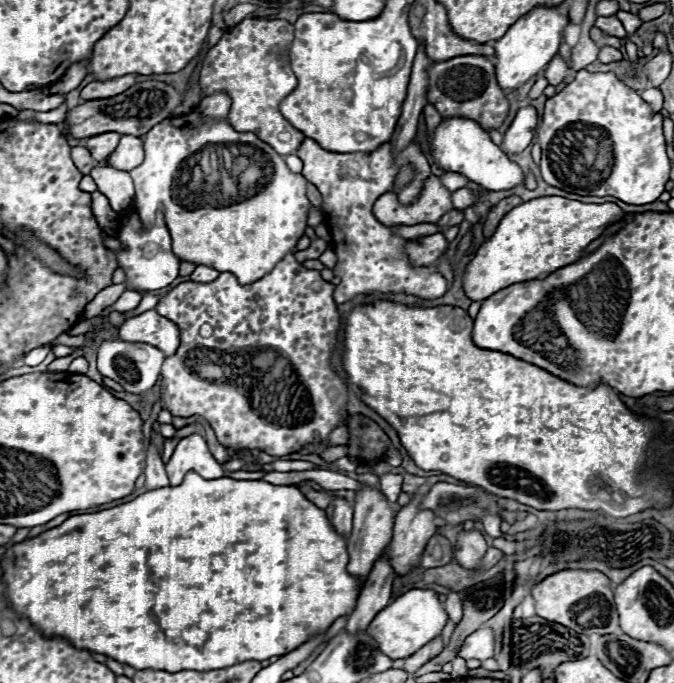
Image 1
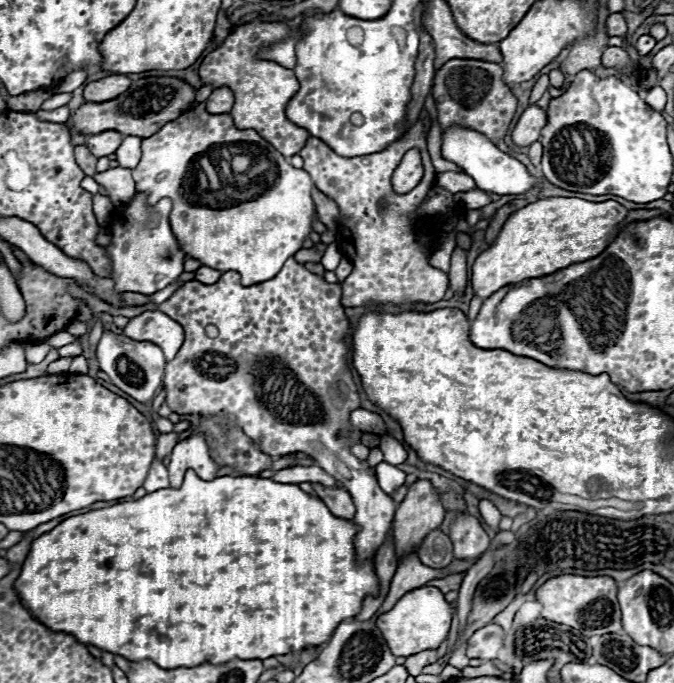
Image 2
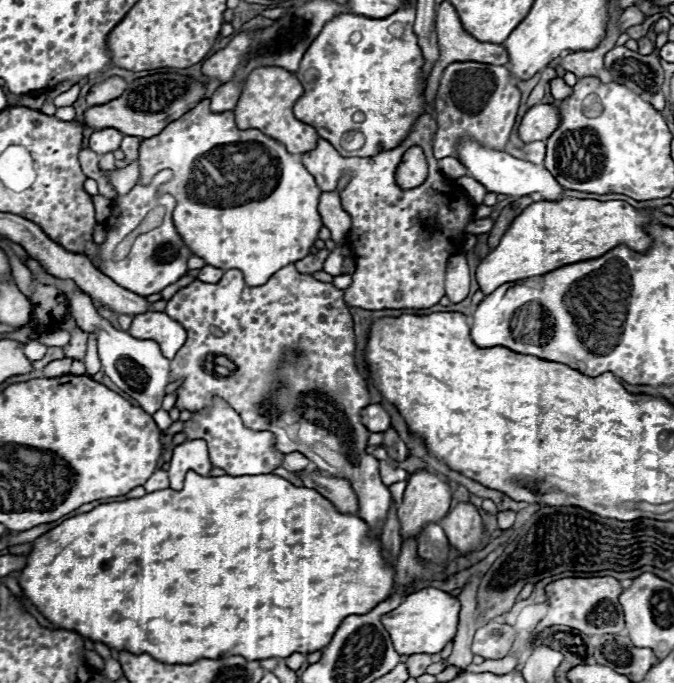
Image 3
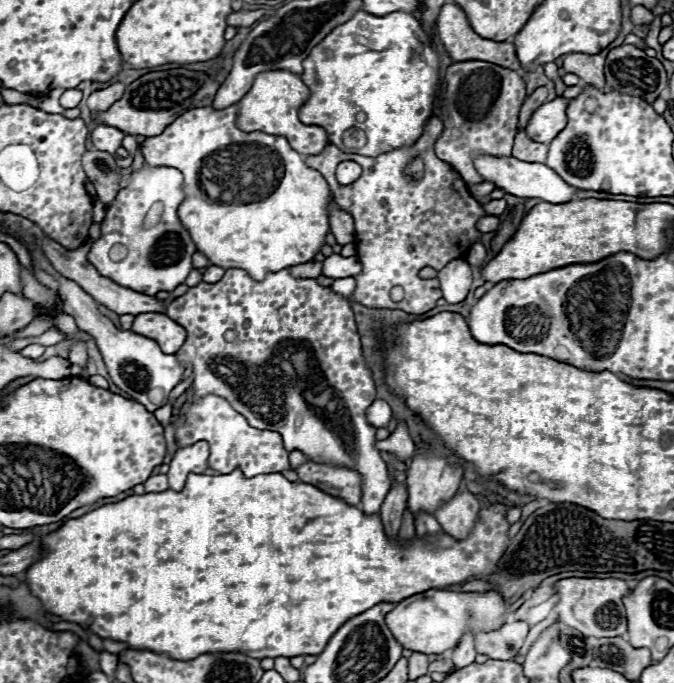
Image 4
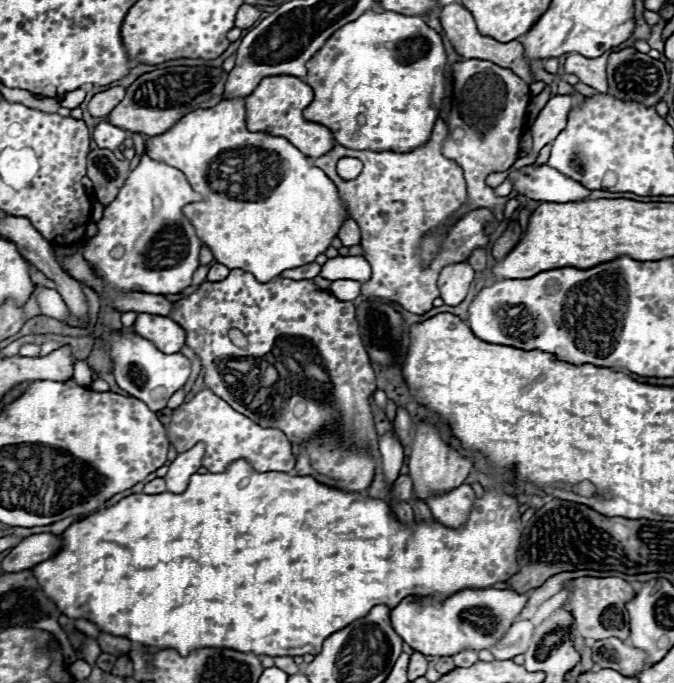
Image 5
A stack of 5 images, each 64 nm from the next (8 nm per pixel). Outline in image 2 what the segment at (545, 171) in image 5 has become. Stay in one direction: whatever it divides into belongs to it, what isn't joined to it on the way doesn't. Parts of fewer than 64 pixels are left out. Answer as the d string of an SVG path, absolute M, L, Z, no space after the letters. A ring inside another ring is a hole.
M452 128L442 136L442 140L444 140L442 156L446 160L452 160L468 176L472 176L480 190L504 196L504 194L524 194L530 188L534 188L534 186L540 188L544 184L544 176L532 176L522 162L518 162L516 158L498 150L492 142L486 140L486 136L482 136L470 128Z

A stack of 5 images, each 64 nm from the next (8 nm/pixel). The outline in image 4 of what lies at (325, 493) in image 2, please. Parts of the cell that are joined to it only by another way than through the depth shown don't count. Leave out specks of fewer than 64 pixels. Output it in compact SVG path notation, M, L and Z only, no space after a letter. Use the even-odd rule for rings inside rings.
M306 460L296 468L296 472L302 482L310 482L316 488L332 496L338 496L352 506L360 504L362 476L354 468L338 468L332 464L318 464L318 462Z

